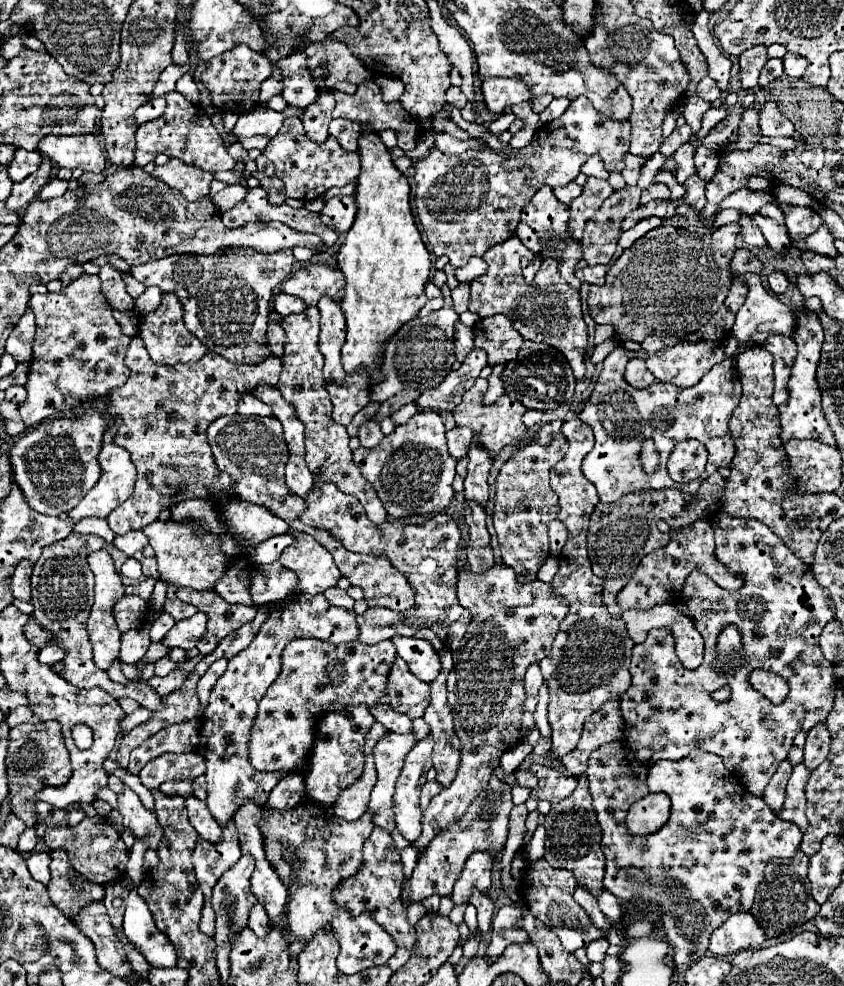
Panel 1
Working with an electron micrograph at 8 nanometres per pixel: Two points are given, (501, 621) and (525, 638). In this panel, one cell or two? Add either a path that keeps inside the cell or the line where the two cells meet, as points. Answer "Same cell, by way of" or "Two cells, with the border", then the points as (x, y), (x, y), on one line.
Same cell, by way of (513, 631)

